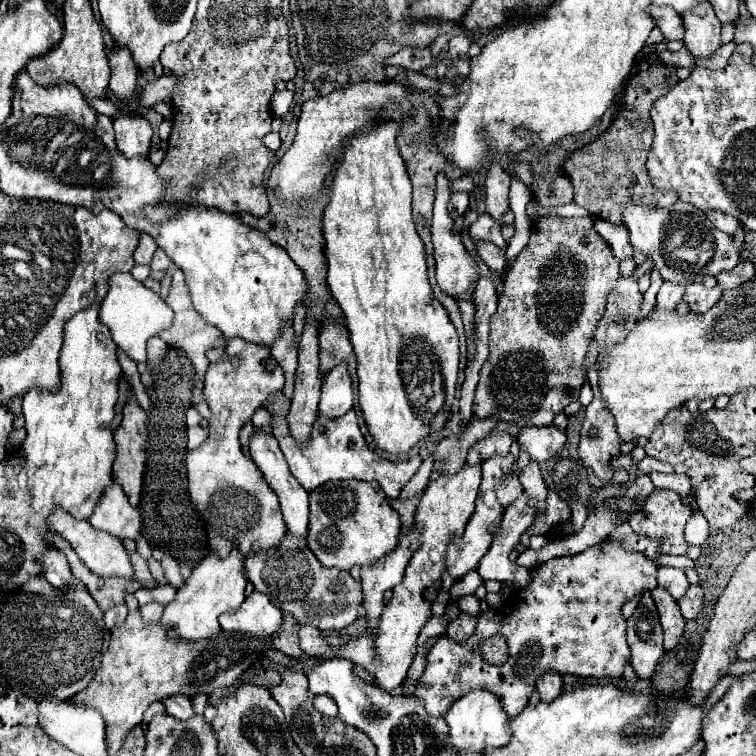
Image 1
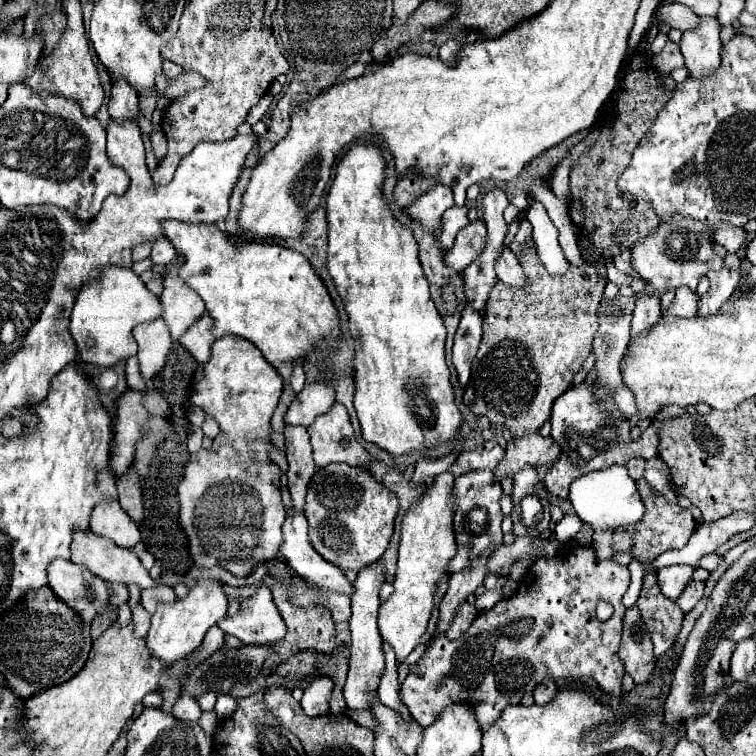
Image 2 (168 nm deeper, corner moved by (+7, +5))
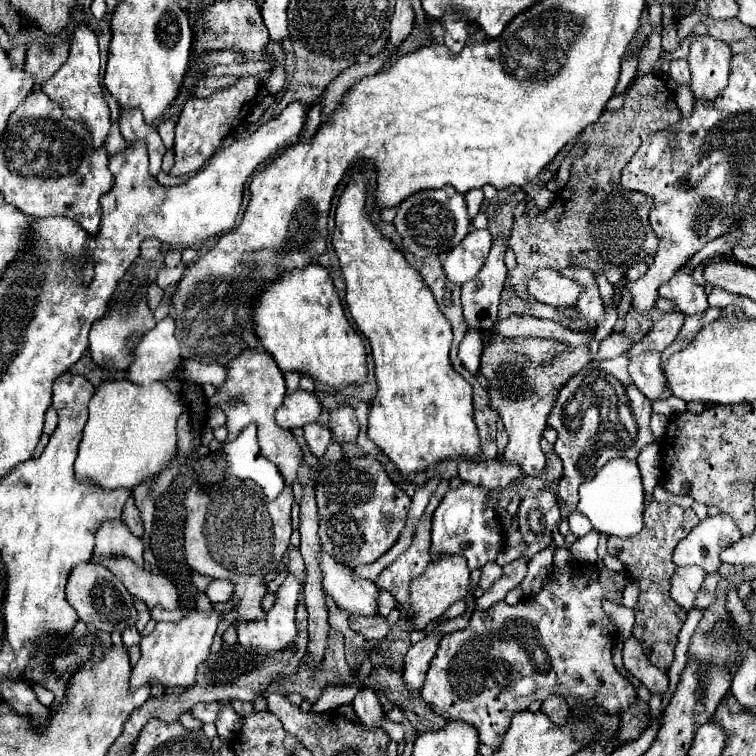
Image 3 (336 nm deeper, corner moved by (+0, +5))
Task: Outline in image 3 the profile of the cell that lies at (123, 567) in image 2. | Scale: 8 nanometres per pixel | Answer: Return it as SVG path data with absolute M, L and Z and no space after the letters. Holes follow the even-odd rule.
M116 557L116 561L106 561L108 567L128 589L130 595L142 599L150 609L160 605L164 609L178 609L178 589L164 575L154 575L138 565L132 565L126 557Z

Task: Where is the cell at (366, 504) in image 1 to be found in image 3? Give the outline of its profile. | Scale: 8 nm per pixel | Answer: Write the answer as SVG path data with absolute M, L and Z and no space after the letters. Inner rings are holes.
M344 457L324 465L316 479L316 503L322 549L350 569L374 563L384 555L404 529L406 513L410 509L406 491L390 481L384 467L374 457Z

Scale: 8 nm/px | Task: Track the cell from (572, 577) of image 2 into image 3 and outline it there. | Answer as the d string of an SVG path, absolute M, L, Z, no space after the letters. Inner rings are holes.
M578 563L578 565L572 565L572 567L566 567L566 569L558 569L558 567L552 567L548 579L544 581L544 587L538 595L530 595L530 597L524 597L520 603L516 605L508 605L506 601L498 601L494 603L490 609L486 611L480 611L476 609L470 617L470 623L466 629L462 631L454 631L454 633L448 633L442 637L442 641L438 643L438 649L436 649L436 655L434 659L430 661L430 669L426 673L426 683L420 691L422 699L426 705L432 707L434 713L438 713L440 717L444 719L452 719L452 721L464 721L468 725L472 725L476 731L478 731L478 737L480 737L480 743L488 745L488 747L500 747L502 741L504 741L504 733L508 731L510 727L510 719L516 711L526 711L530 707L530 703L534 701L544 701L548 699L550 695L560 695L560 697L568 697L568 695L574 695L574 697L580 697L580 699L594 699L600 707L604 707L608 713L622 713L626 711L634 701L636 701L636 689L632 687L632 683L628 679L624 679L614 663L612 663L612 645L614 645L614 639L616 639L616 627L612 623L612 619L602 611L602 599L610 599L610 601L616 601L620 603L622 601L622 593L616 589L612 577L610 577L610 571L598 563L598 577L586 577L584 573L584 565Z

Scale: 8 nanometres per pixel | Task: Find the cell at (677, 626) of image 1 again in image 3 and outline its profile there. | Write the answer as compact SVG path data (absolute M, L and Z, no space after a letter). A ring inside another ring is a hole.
M652 499L644 509L644 527L638 535L628 539L608 537L608 553L616 555L622 561L624 571L640 587L640 595L634 607L636 623L632 635L642 643L648 661L662 671L666 671L672 665L678 633L686 621L686 611L680 605L676 605L676 601L672 601L670 597L670 579L676 571L672 551L678 545L678 541L682 541L694 529L698 521L700 519L692 507L684 509L678 505L664 505Z

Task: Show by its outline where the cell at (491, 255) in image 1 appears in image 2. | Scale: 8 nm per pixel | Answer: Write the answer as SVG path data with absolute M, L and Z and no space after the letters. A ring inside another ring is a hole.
M503 247L499 259L495 261L495 271L499 281L511 285L511 287L523 287L525 285L525 277L521 271L521 265L517 261L517 257L513 255L513 251L509 247Z

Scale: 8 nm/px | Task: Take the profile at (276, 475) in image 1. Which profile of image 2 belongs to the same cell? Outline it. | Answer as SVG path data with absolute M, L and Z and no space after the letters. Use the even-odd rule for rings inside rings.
M295 507L291 509L291 513L287 513L287 519L283 523L283 545L279 551L295 569L295 573L299 573L311 585L353 595L353 585L345 579L343 571L325 561L309 543L307 519Z

